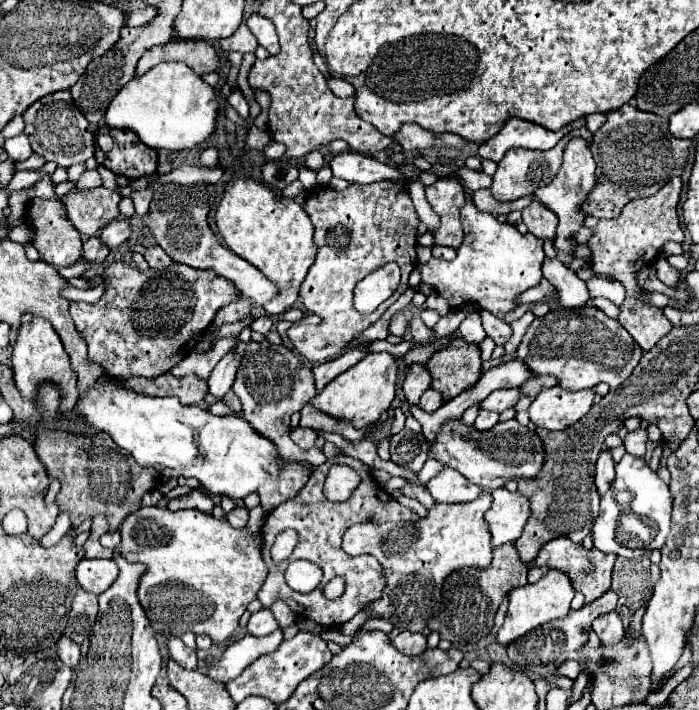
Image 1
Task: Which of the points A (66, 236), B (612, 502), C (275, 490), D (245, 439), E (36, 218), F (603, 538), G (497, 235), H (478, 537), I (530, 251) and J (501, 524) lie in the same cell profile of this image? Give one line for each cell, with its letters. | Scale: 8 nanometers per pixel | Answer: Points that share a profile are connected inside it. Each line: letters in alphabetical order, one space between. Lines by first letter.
A E
B F
C D
G I
H
J

